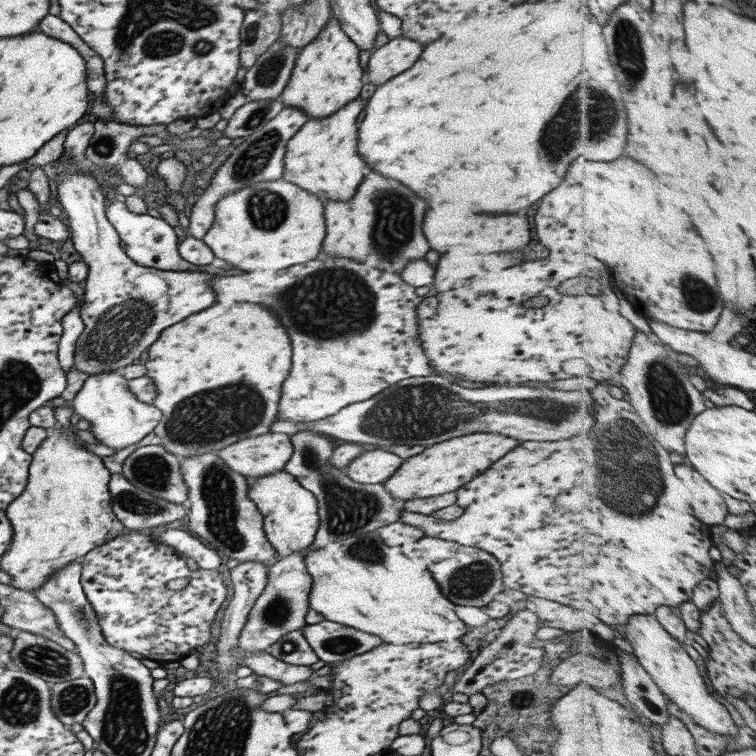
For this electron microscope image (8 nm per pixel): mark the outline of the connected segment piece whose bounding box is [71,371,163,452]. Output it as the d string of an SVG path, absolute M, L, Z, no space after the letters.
M104 371L89 375L71 404L76 414L92 424L90 432L98 439L97 442L110 447L114 452L132 446L148 436L158 426L163 415L153 404L136 398L129 390L129 380L123 377L122 371Z

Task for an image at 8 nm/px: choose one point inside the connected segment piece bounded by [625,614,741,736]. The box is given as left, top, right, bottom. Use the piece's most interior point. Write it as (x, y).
(661, 653)

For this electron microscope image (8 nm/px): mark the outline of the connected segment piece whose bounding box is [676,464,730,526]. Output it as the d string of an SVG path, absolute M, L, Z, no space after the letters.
M678 464L676 470L678 470L678 476L692 490L692 504L696 508L698 518L711 526L724 524L730 514L730 508L722 492L716 486L712 486L696 468L688 464Z

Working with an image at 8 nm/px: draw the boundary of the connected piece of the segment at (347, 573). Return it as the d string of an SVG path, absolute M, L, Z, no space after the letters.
M377 531L328 544L326 548L304 549L307 572L313 583L308 597L309 609L320 613L326 620L376 634L388 644L456 643L470 629L456 616L454 605L440 592L439 584L426 570L418 572L414 564L400 552L400 548L387 546Z

